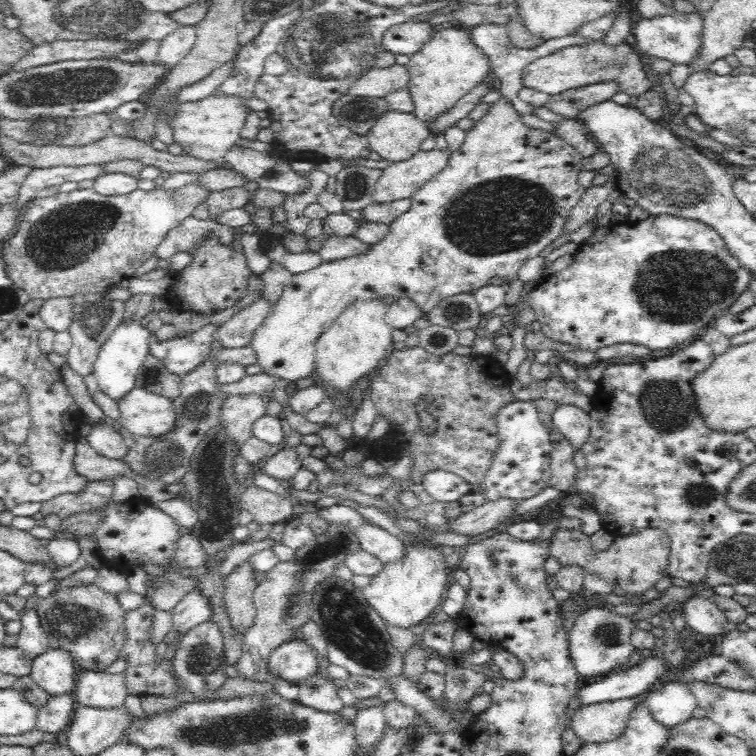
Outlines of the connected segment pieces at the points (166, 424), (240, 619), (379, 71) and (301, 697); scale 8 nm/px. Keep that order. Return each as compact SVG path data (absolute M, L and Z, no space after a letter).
M134 386L117 402L120 425L136 436L153 440L174 428L176 415L168 398Z
M248 560L234 567L224 578L222 596L230 623L236 628L236 632L246 632L257 615L254 592L258 582L254 577L254 571L252 563Z
M397 63L390 68L372 68L357 78L350 86L349 92L362 97L385 98L387 94L408 87L410 73L406 65Z
M316 673L306 680L300 681L298 686L298 701L304 706L322 712L339 712L343 707L333 678L328 674Z

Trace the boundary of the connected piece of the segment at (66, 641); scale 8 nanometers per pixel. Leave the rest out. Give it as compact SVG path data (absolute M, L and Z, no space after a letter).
M96 583L72 585L71 587L60 587L52 594L37 599L33 606L42 630L47 634L49 647L64 648L71 654L76 666L88 671L102 672L110 664L114 663L118 650L124 644L125 635L125 610L114 600L115 596L102 590Z

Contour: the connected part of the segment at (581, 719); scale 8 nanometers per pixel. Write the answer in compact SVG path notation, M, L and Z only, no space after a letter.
M642 698L583 704L569 714L568 728L584 744L602 744L620 736L626 728L630 712Z

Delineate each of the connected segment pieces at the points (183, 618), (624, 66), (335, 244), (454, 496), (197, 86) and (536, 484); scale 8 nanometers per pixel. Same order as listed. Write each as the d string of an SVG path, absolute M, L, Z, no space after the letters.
M197 587L184 598L171 611L173 615L172 626L179 632L188 632L192 627L198 626L212 618L212 601L208 595L202 595Z
M603 40L584 41L582 44L568 45L527 64L522 71L521 79L524 87L539 90L549 97L571 88L600 84L600 82L613 82L617 86L617 92L624 92L630 97L639 97L652 88L652 80L648 79L644 68L644 57L633 45L625 41L613 45L606 44Z
M331 236L328 240L323 240L322 247L317 254L320 255L321 262L326 264L346 260L346 258L356 258L356 256L366 255L373 248L370 244L364 244L354 237Z
M440 468L425 472L421 483L426 493L441 502L456 501L469 491L464 478Z
M230 62L220 66L213 70L208 76L192 82L192 84L187 84L186 86L181 86L176 89L175 99L176 102L188 103L196 102L202 100L208 96L212 95L212 91L228 76L233 73L233 66Z
M517 400L514 404L504 406L496 419L499 424L501 446L482 482L482 489L486 493L485 500L500 497L526 500L548 487L554 445L548 430L539 421L532 401Z

